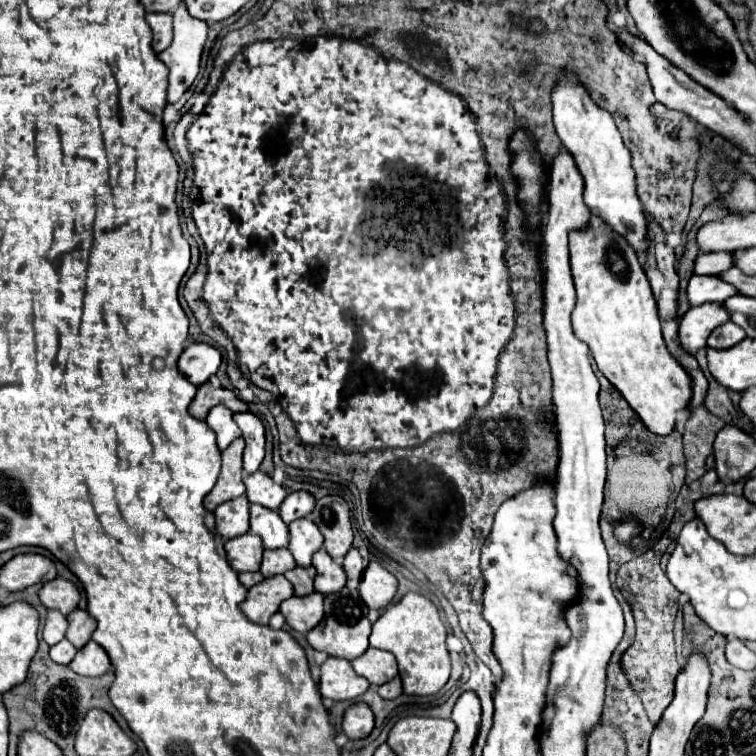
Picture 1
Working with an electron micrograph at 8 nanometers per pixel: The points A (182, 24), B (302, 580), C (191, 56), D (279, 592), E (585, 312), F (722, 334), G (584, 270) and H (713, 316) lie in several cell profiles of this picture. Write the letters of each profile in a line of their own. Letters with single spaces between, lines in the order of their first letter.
A C
B
D
E G
F
H

